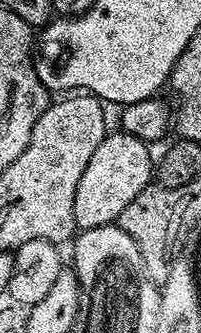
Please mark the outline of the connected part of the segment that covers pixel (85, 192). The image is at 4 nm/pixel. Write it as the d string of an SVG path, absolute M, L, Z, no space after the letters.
M121 129L111 130L104 141L96 145L96 153L92 153L92 161L88 161L88 169L84 169L80 185L76 185L76 201L72 205L74 225L79 232L117 223L120 213L124 213L136 193L150 186L156 171L155 160L150 160L150 151L143 139L132 137Z

